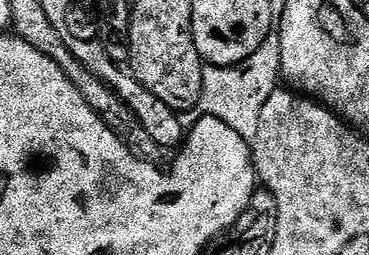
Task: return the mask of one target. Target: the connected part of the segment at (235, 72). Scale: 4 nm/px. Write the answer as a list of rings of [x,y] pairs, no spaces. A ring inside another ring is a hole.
[[[271,34],[248,58],[236,66],[205,65],[202,70],[201,98],[196,107],[197,113],[205,117],[220,119],[240,136],[252,140],[259,127],[260,111],[269,96],[278,88],[281,75],[279,38]]]

